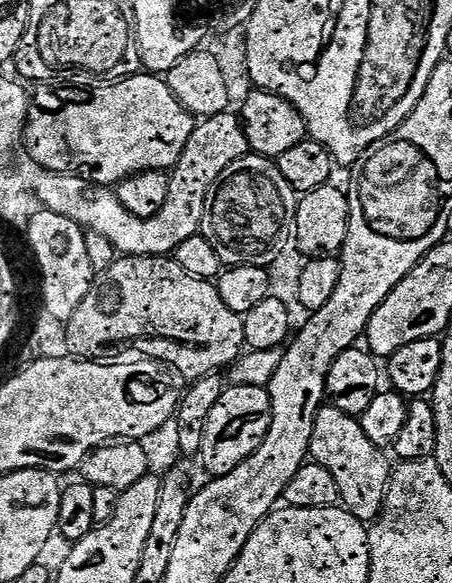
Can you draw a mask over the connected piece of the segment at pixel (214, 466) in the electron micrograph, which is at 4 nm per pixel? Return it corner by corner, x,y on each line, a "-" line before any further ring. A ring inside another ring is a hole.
251,385
227,386
208,416
204,426
204,440
201,461
211,471
212,477
229,474
245,458
252,456
261,446
265,434
269,434
271,425
271,393
266,387

